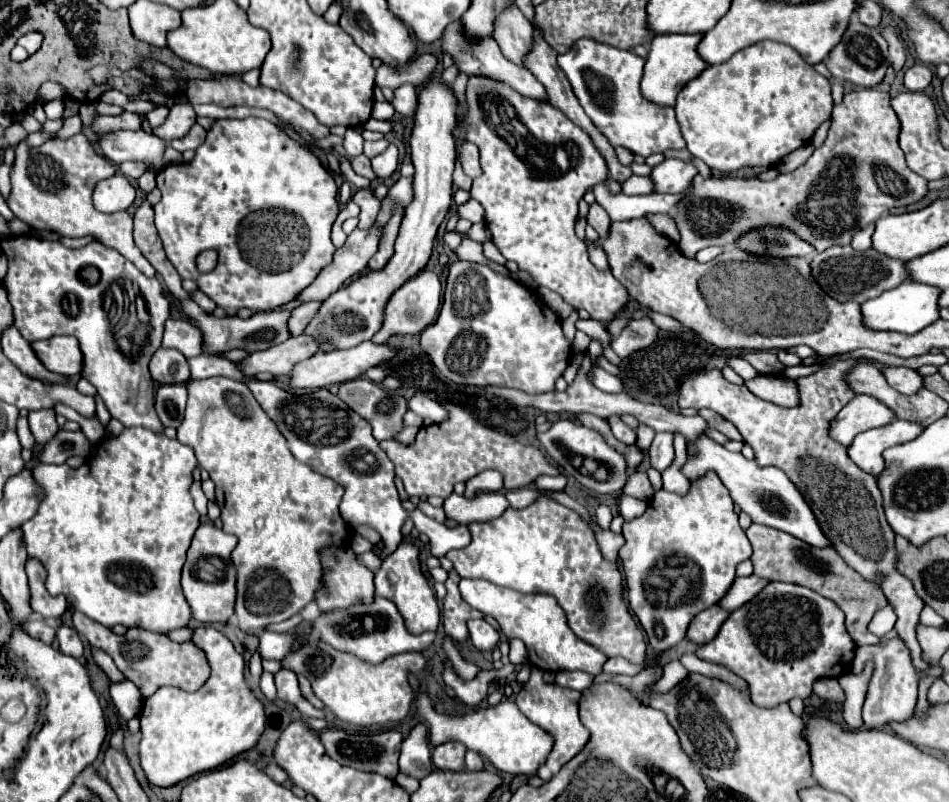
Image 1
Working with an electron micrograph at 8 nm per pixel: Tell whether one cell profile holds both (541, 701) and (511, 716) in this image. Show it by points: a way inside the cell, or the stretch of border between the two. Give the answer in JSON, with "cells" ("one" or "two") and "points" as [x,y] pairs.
{"cells":"two","points":[[513,698],[521,713],[531,723],[539,725],[547,733],[552,733],[555,736],[553,750],[537,773]]}

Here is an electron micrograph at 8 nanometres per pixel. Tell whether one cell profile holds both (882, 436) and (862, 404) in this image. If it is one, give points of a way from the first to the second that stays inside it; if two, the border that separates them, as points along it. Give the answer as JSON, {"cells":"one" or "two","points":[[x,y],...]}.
{"cells":"two","points":[[848,448],[853,444],[857,435],[869,429],[888,425],[896,418]]}

